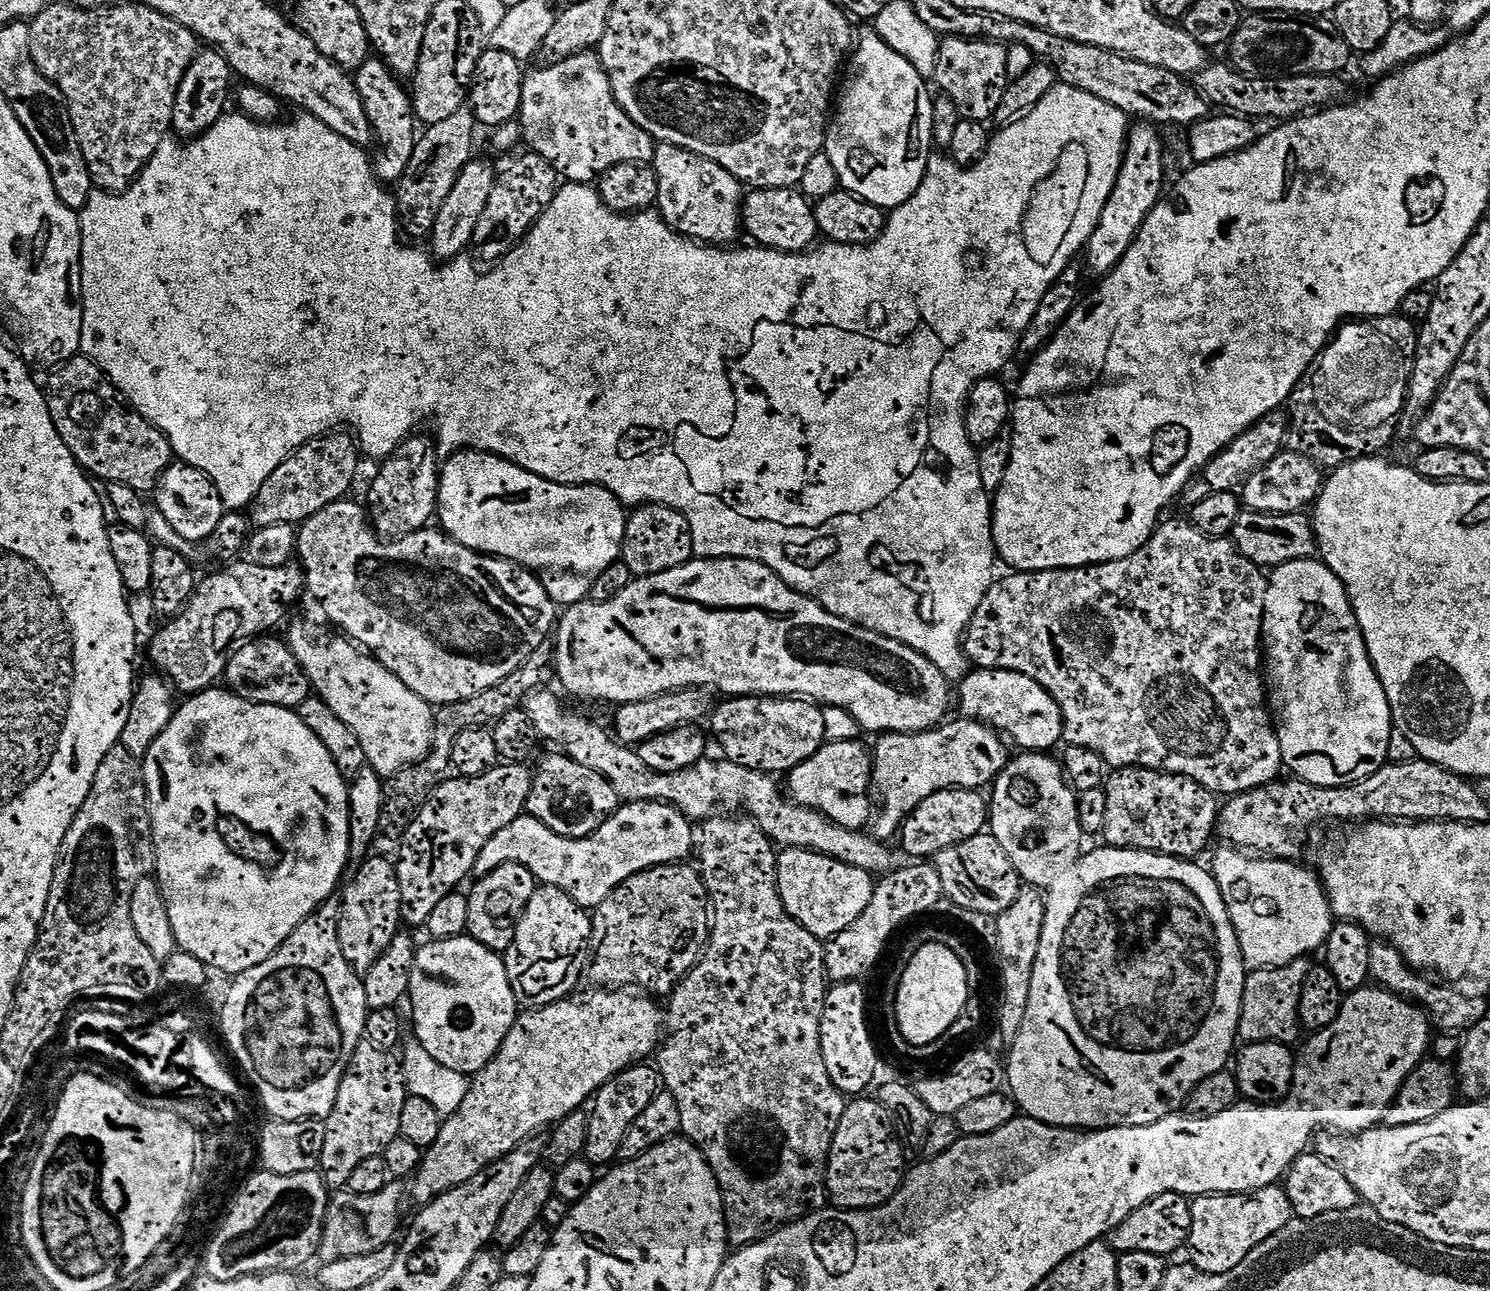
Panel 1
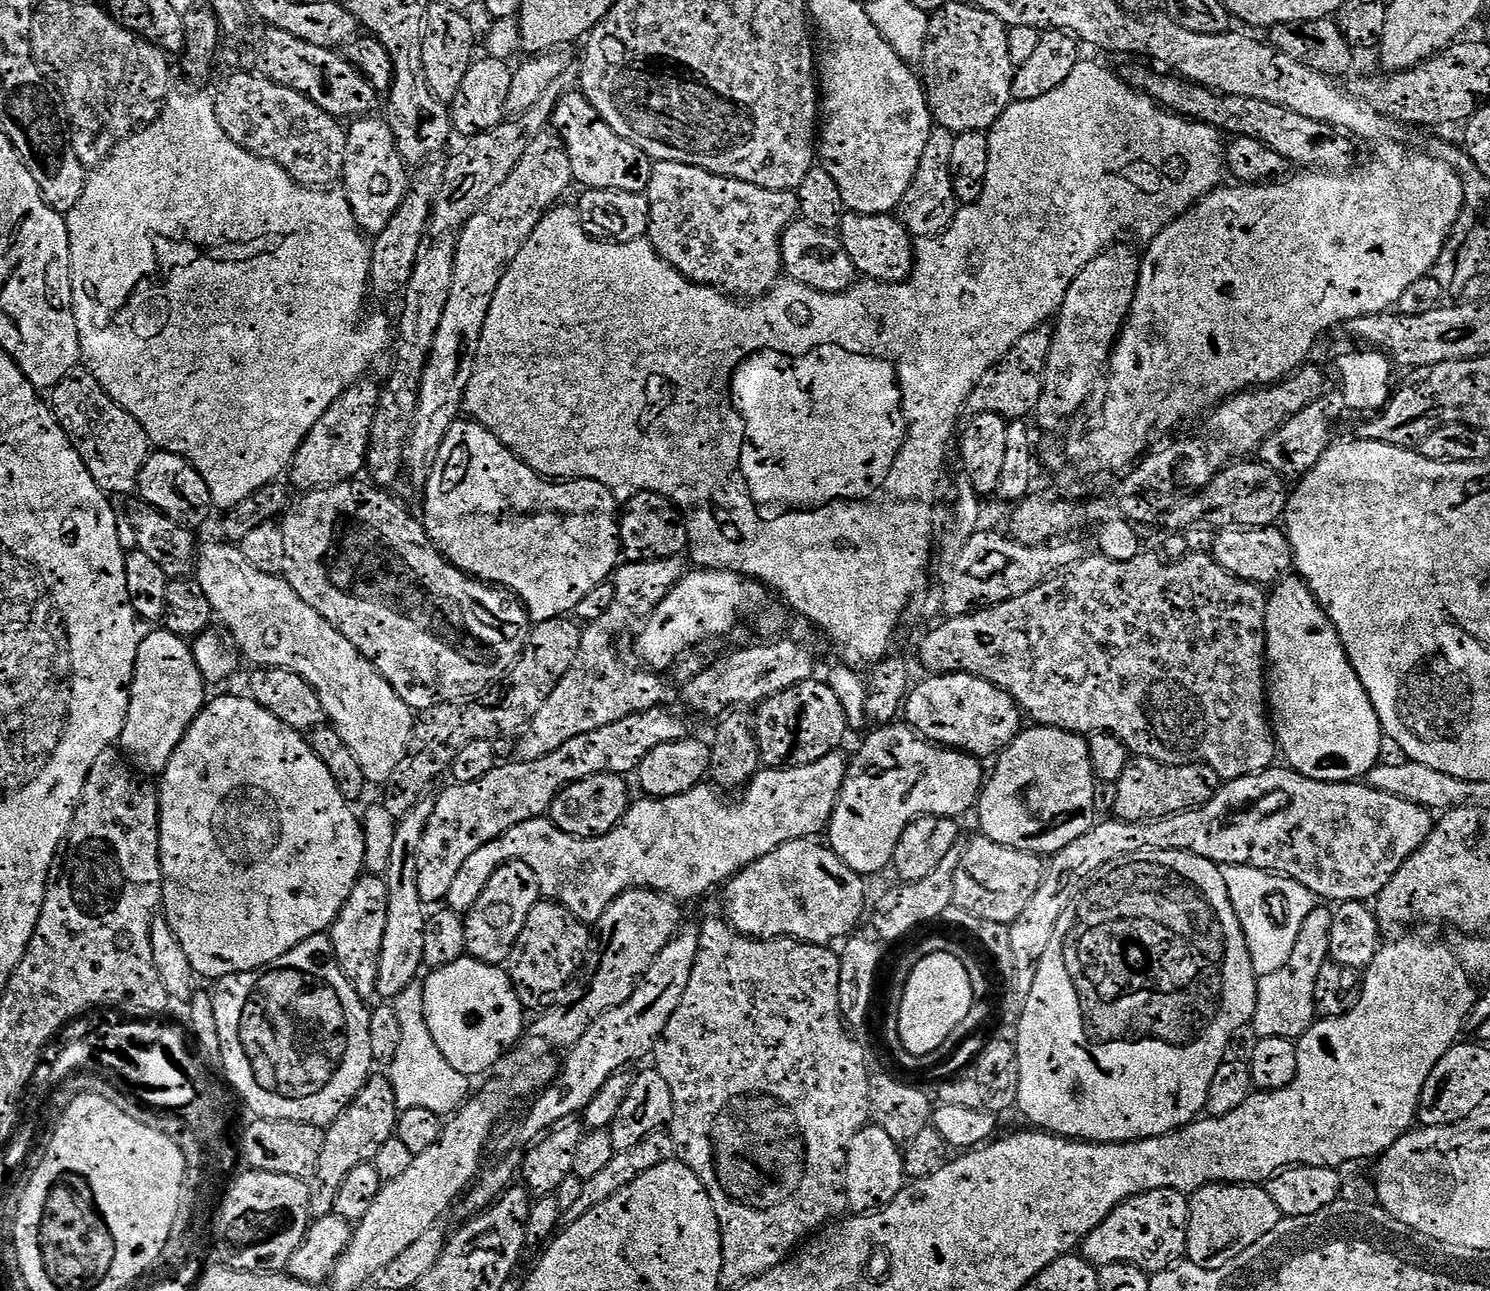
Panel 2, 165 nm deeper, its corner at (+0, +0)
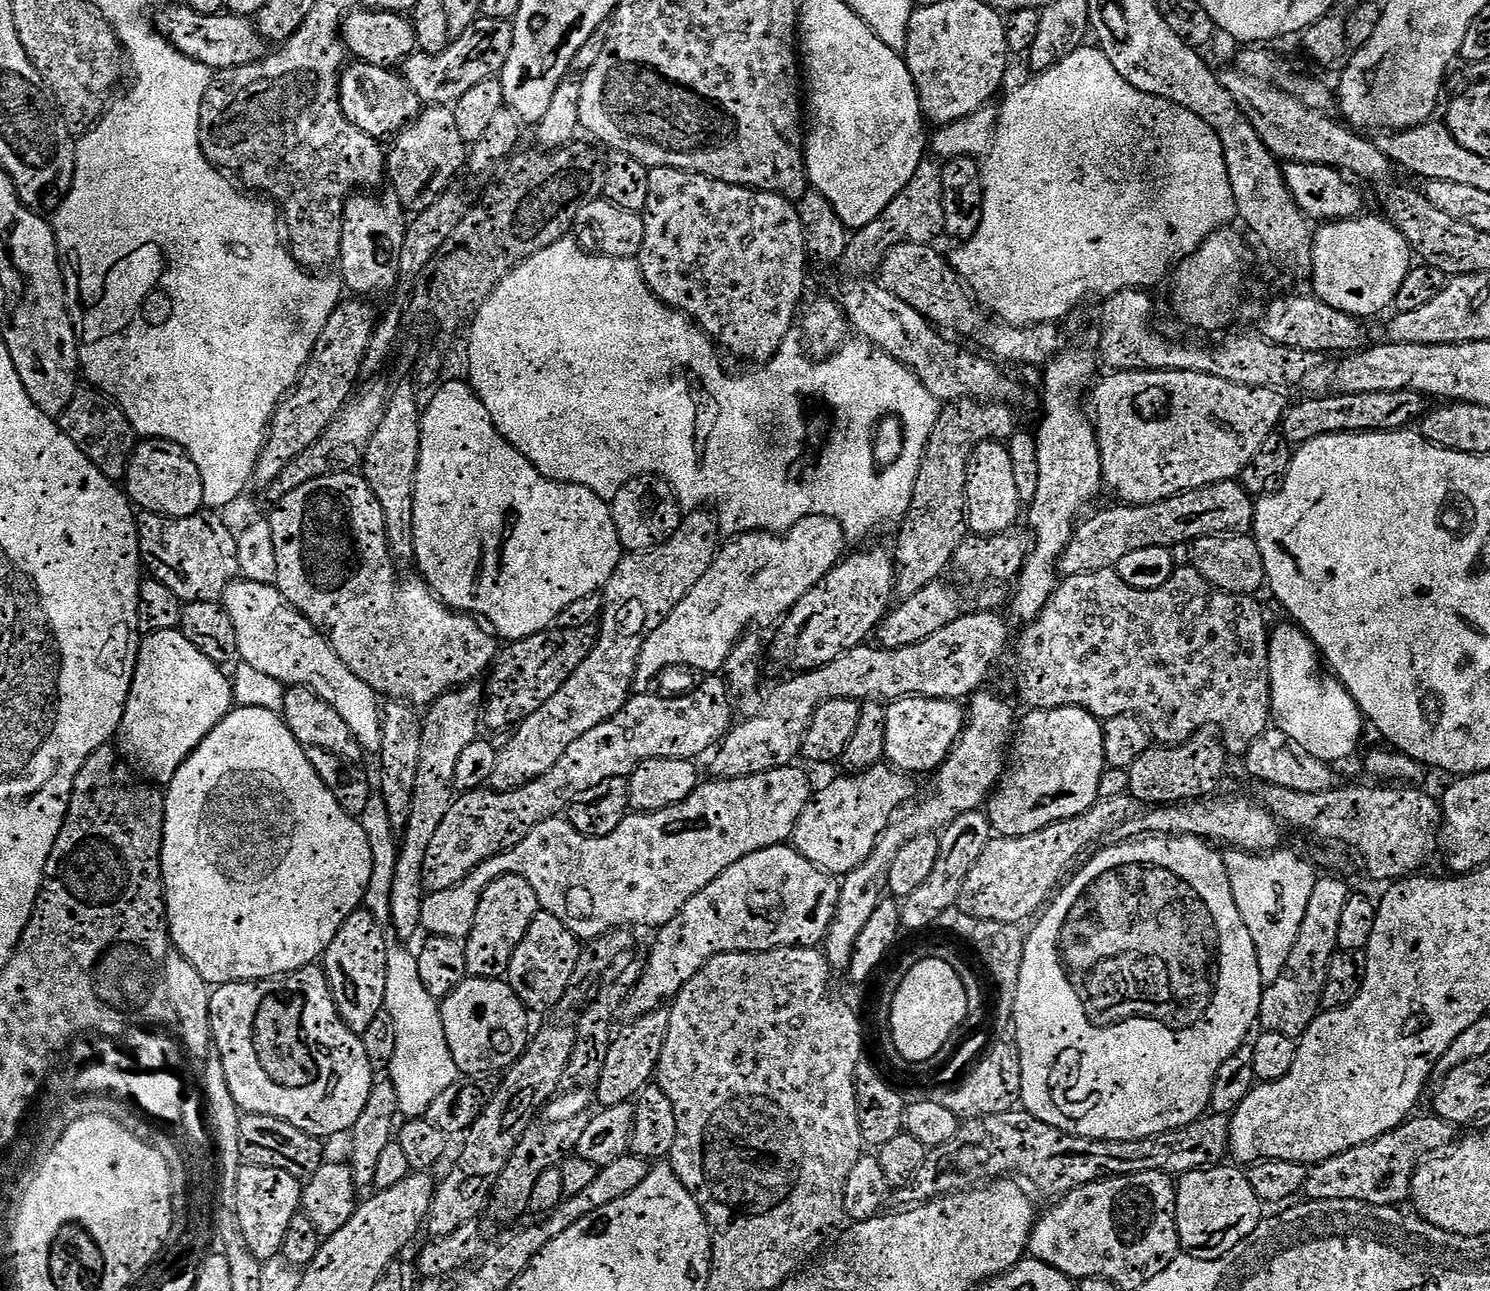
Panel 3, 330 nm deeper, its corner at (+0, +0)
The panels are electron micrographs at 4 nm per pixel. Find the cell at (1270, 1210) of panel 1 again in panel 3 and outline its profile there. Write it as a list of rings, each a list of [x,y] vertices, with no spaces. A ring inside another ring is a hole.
[[[1226,1165],[1187,1172],[1177,1181],[1176,1229],[1185,1255],[1204,1261],[1219,1259],[1260,1224],[1264,1208],[1247,1173],[1241,1167]]]

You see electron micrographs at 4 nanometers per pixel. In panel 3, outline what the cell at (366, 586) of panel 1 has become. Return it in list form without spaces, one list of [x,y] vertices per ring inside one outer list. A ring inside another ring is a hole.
[[[355,471],[332,473],[326,477],[314,478],[313,481],[306,482],[299,486],[290,494],[282,497],[275,505],[276,513],[270,516],[272,533],[274,534],[274,558],[278,558],[278,578],[276,579],[276,589],[294,605],[315,628],[323,631],[328,637],[329,644],[346,662],[346,666],[366,686],[373,688],[381,697],[387,698],[392,702],[403,702],[408,706],[427,706],[432,701],[437,700],[444,692],[451,692],[453,688],[459,688],[465,684],[479,681],[493,667],[498,655],[498,640],[495,635],[477,617],[469,616],[463,612],[456,612],[453,608],[443,604],[436,597],[435,592],[424,583],[423,579],[399,580],[396,577],[397,565],[394,563],[391,551],[388,548],[387,532],[384,529],[382,506],[374,496],[374,491],[370,488],[363,476]]]

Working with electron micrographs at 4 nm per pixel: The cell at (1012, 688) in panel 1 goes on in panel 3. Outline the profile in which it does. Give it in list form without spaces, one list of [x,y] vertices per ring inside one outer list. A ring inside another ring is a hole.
[[[903,696],[887,705],[886,750],[884,755],[891,767],[902,772],[935,773],[944,763],[966,727],[966,708],[963,703],[925,696]]]

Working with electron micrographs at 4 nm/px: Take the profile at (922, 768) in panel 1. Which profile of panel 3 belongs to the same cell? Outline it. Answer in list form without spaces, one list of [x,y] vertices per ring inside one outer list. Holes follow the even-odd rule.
[[[884,762],[865,772],[841,777],[813,795],[802,818],[798,818],[791,838],[791,843],[807,860],[837,878],[847,876],[870,858],[877,838],[897,815],[896,808],[903,809],[916,792],[909,773]]]

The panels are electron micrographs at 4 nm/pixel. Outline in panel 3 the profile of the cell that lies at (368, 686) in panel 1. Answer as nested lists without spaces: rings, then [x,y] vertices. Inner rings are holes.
[[[237,578],[224,588],[222,597],[222,607],[230,614],[230,622],[234,622],[234,630],[238,638],[236,651],[239,659],[248,663],[258,670],[260,674],[268,674],[271,678],[277,679],[285,686],[303,686],[311,692],[316,692],[334,710],[338,710],[338,715],[342,717],[342,722],[350,730],[352,738],[360,744],[365,753],[376,754],[380,751],[382,742],[382,700],[377,692],[358,674],[354,674],[338,658],[338,654],[333,650],[332,645],[328,642],[328,637],[323,631],[307,620],[307,618],[285,598],[275,584],[263,584],[262,582],[250,582],[243,578]]]

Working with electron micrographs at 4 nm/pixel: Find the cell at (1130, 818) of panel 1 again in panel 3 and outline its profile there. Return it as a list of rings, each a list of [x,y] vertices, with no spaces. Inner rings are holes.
[[[1211,731],[1191,736],[1187,744],[1149,746],[1146,754],[1128,769],[1128,792],[1144,806],[1179,806],[1208,798],[1224,780],[1224,763],[1229,763],[1223,739]]]

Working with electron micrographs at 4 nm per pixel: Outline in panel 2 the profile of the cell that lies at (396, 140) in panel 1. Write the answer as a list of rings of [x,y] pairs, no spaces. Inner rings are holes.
[[[379,115],[361,116],[347,125],[346,162],[342,177],[342,191],[354,210],[356,225],[365,234],[386,230],[386,222],[394,218],[402,198],[408,192],[410,168],[404,163],[396,145],[392,127]]]

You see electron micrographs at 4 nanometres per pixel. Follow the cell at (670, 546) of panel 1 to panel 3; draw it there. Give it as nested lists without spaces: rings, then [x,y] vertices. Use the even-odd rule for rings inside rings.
[[[639,476],[626,482],[626,486],[622,486],[610,501],[610,507],[620,546],[625,553],[645,552],[662,546],[680,528],[682,509],[676,491],[660,476]]]

